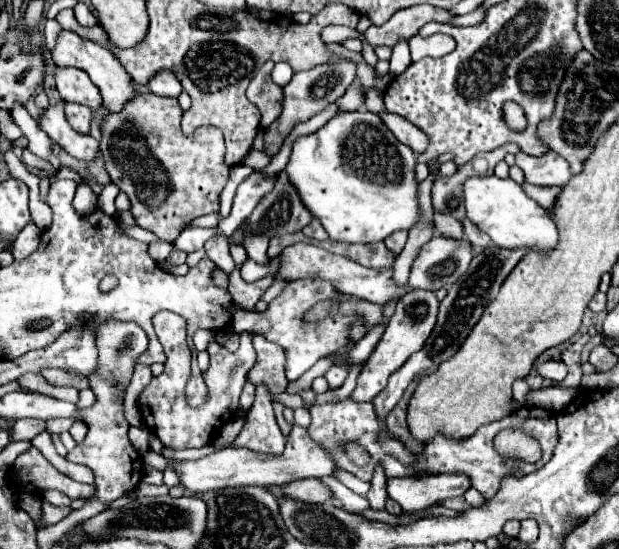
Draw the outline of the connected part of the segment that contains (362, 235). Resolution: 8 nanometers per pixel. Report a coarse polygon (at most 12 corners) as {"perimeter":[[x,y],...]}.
{"perimeter":[[368,110],[294,142],[284,170],[330,240],[418,220],[416,154]]}

